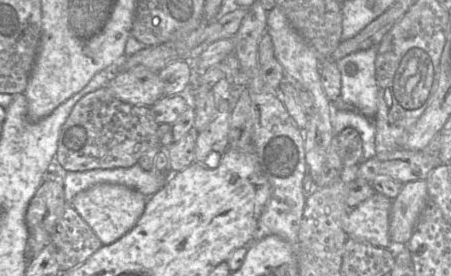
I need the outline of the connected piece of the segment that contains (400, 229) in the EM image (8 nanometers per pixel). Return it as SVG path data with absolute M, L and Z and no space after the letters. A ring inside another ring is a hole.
M424 179L402 184L400 193L392 201L390 213L389 235L393 249L409 242L426 201L427 185Z

